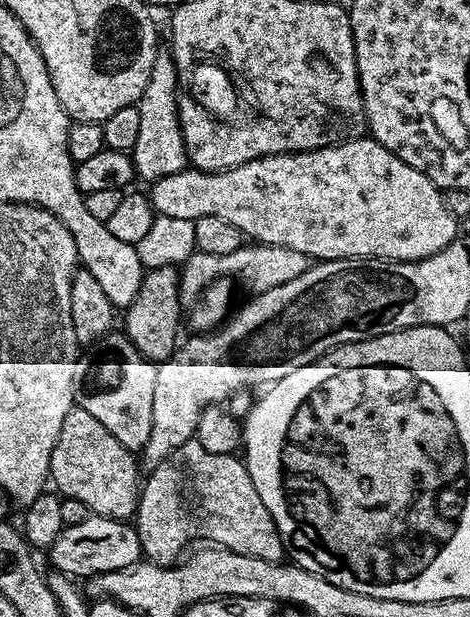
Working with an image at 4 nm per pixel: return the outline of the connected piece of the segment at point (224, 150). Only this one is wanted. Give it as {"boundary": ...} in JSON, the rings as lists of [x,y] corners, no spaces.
{"boundary":[[[182,92],[177,99],[179,124],[188,162],[200,171],[221,171],[248,163],[261,156],[278,155],[284,151],[294,150],[291,143],[291,129],[287,122],[274,120],[273,117],[259,115],[258,118],[241,125],[216,118],[196,96]]]}

